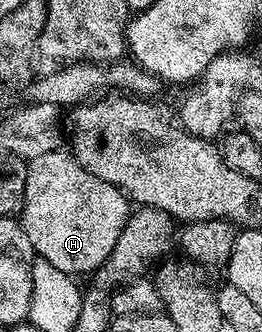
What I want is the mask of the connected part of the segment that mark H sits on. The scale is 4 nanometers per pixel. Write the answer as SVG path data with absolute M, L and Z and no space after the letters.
M61 148L54 149L33 158L24 172L26 190L20 202L20 220L22 229L28 235L35 254L41 260L52 263L59 271L71 275L78 273L90 273L101 270L102 264L112 255L112 249L120 237L127 223L128 198L122 190L112 183L101 181L96 175L92 175L81 163L76 160L73 152L62 153Z

